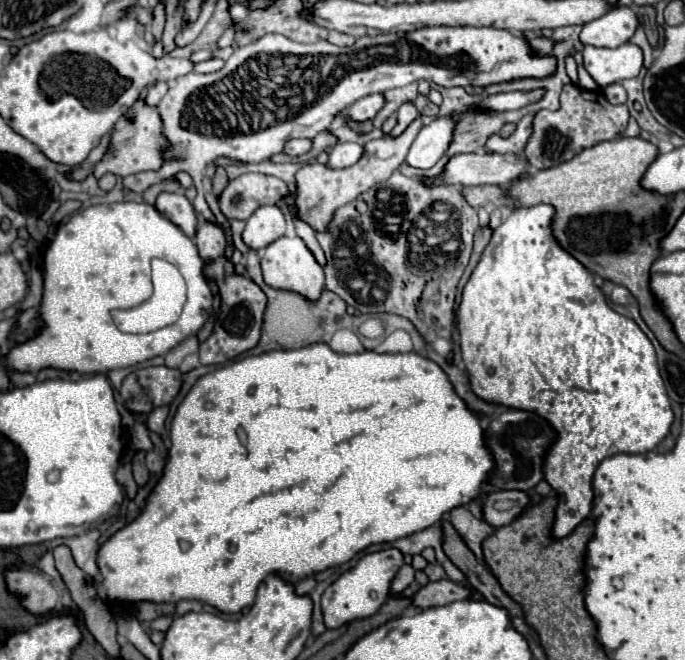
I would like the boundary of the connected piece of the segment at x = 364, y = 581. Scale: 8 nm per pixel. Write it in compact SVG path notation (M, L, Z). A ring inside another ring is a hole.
M387 548L381 552L373 552L363 556L357 566L343 576L339 576L321 596L323 620L327 628L339 628L353 620L363 620L373 616L383 602L389 598L389 586L397 570L403 566L403 554L397 548Z

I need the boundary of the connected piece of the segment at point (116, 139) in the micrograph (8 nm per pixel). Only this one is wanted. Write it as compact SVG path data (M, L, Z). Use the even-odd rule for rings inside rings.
M143 96L135 102L135 106L121 116L121 120L115 124L115 134L111 140L111 150L107 152L107 158L95 166L95 178L101 178L105 172L113 172L117 176L137 174L143 170L159 170L163 164L163 158L159 158L159 150L163 148L163 136L159 134L161 122L157 110L151 110L151 106L143 106ZM131 118L131 122L127 122Z

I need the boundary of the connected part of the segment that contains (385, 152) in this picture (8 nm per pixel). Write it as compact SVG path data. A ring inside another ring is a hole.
M417 116L405 128L405 132L401 132L399 136L385 134L377 140L367 142L361 160L357 164L349 166L349 168L329 168L327 164L319 164L319 162L301 166L301 170L297 174L299 216L307 224L311 224L315 230L323 230L323 226L327 226L327 218L331 218L331 210L337 210L339 206L343 206L347 202L353 202L357 196L367 192L377 182L387 180L403 164L403 158L405 158L411 142L415 140L415 134L421 130L421 126L423 126L423 118Z

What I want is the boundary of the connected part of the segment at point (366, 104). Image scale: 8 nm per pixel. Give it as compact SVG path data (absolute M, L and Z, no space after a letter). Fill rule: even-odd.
M361 98L355 102L353 106L353 114L347 114L353 120L371 120L375 118L375 114L381 110L383 106L383 98Z

